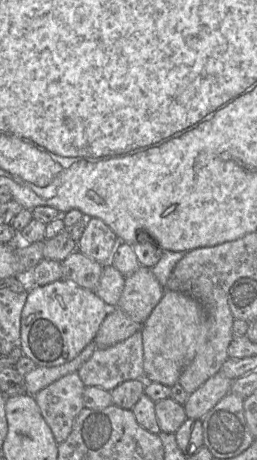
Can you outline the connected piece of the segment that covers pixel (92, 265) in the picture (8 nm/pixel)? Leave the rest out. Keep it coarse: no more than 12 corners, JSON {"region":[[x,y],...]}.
{"region":[[75,250],[63,280],[94,292],[104,265]]}

